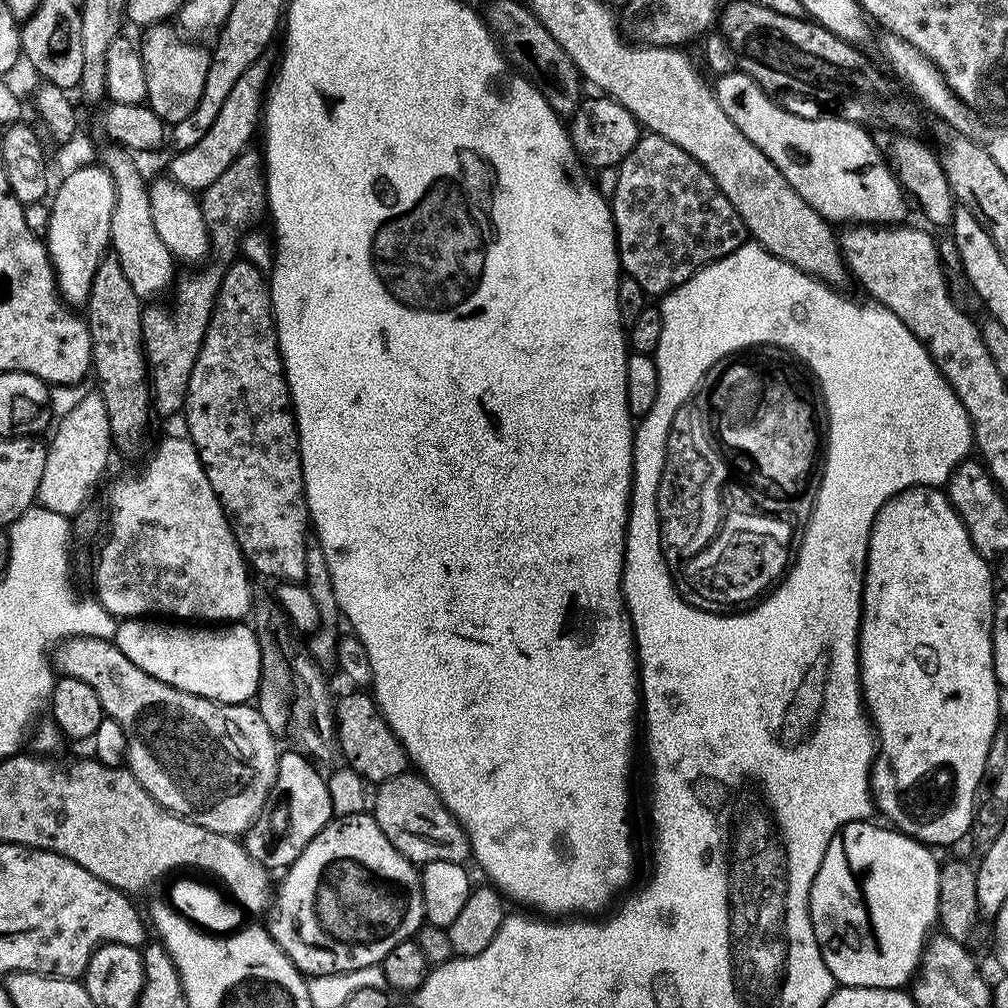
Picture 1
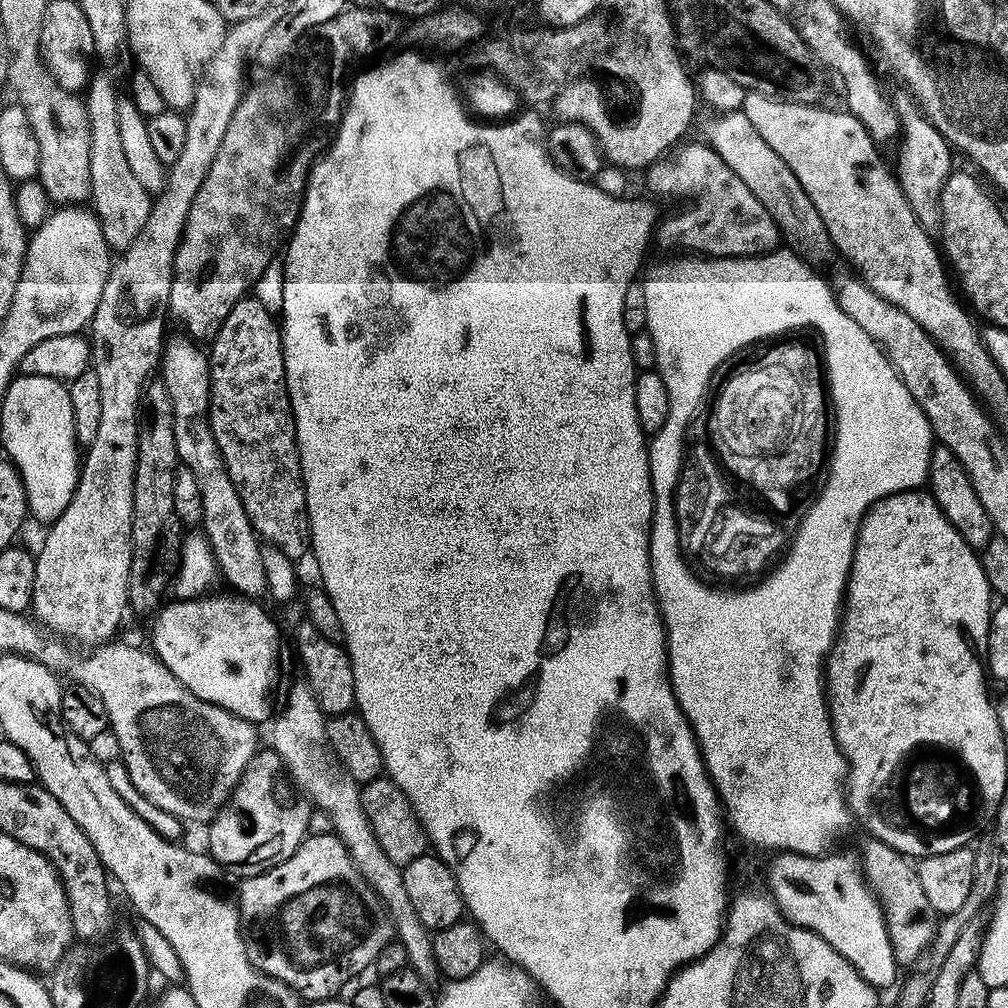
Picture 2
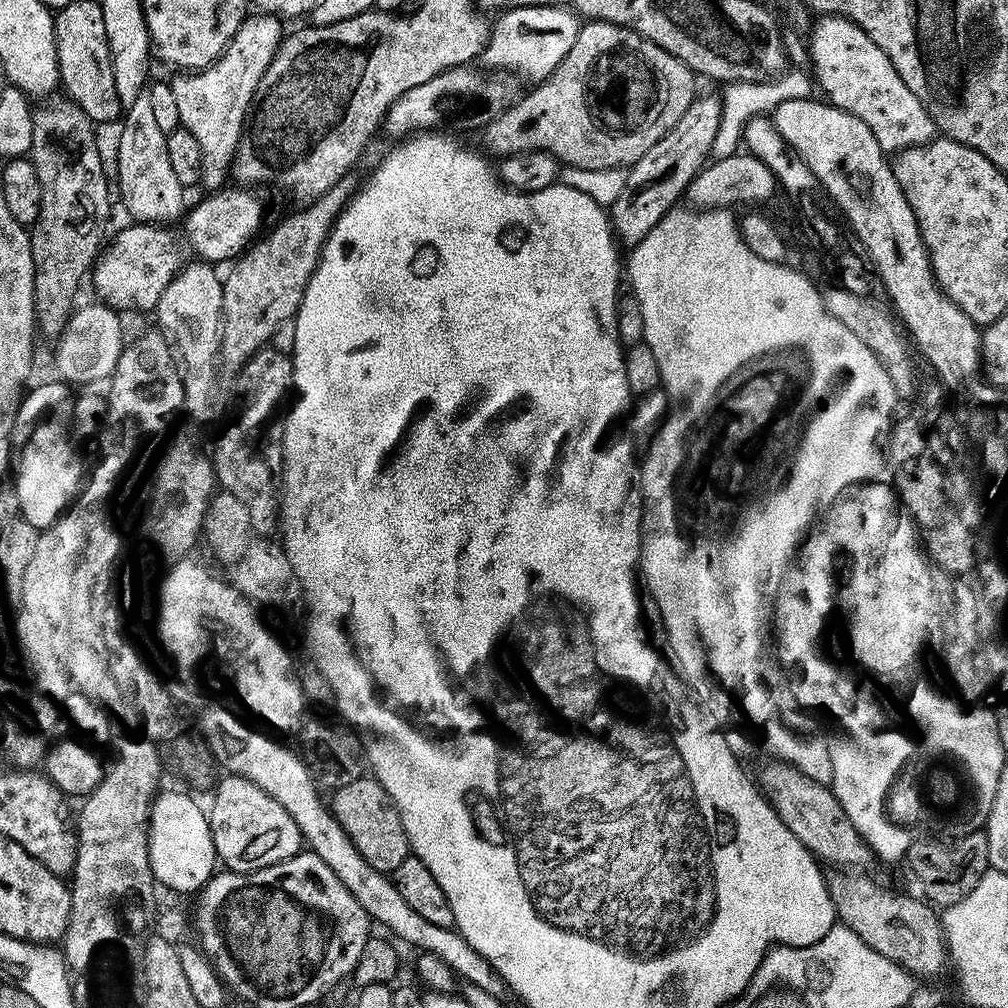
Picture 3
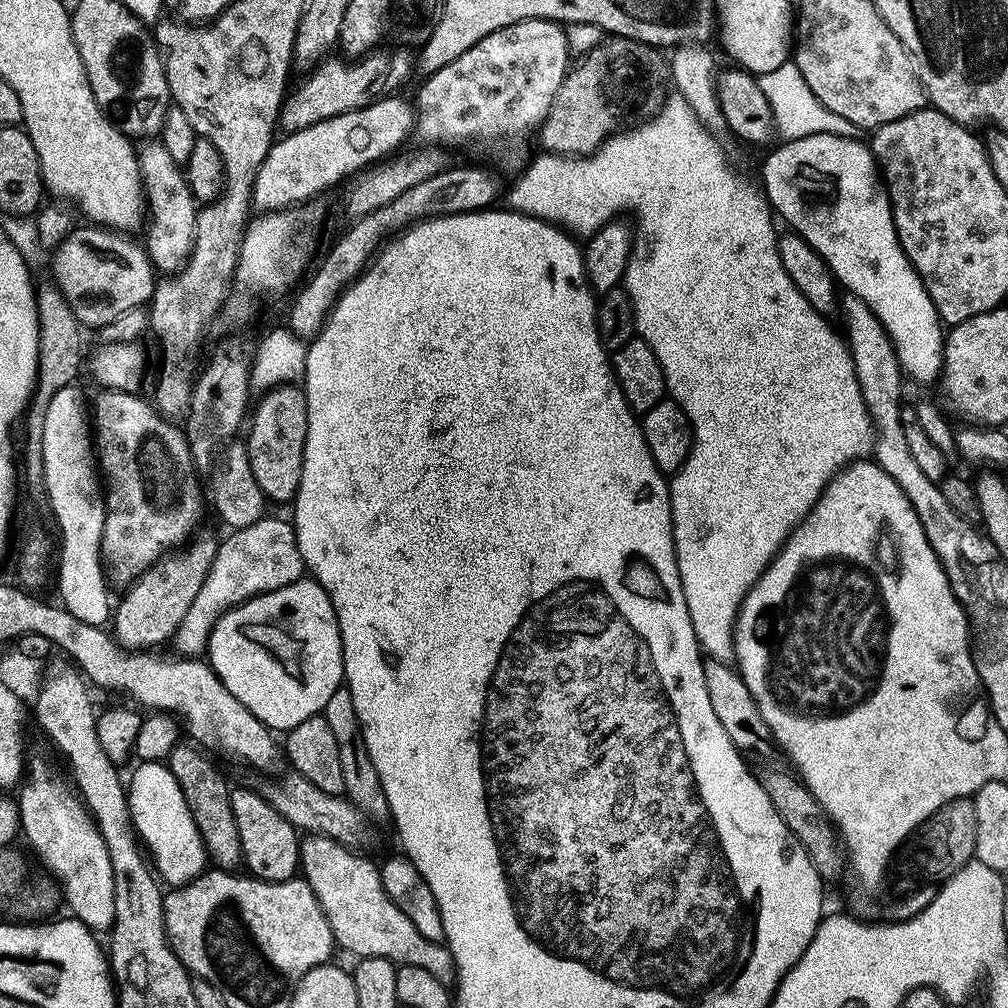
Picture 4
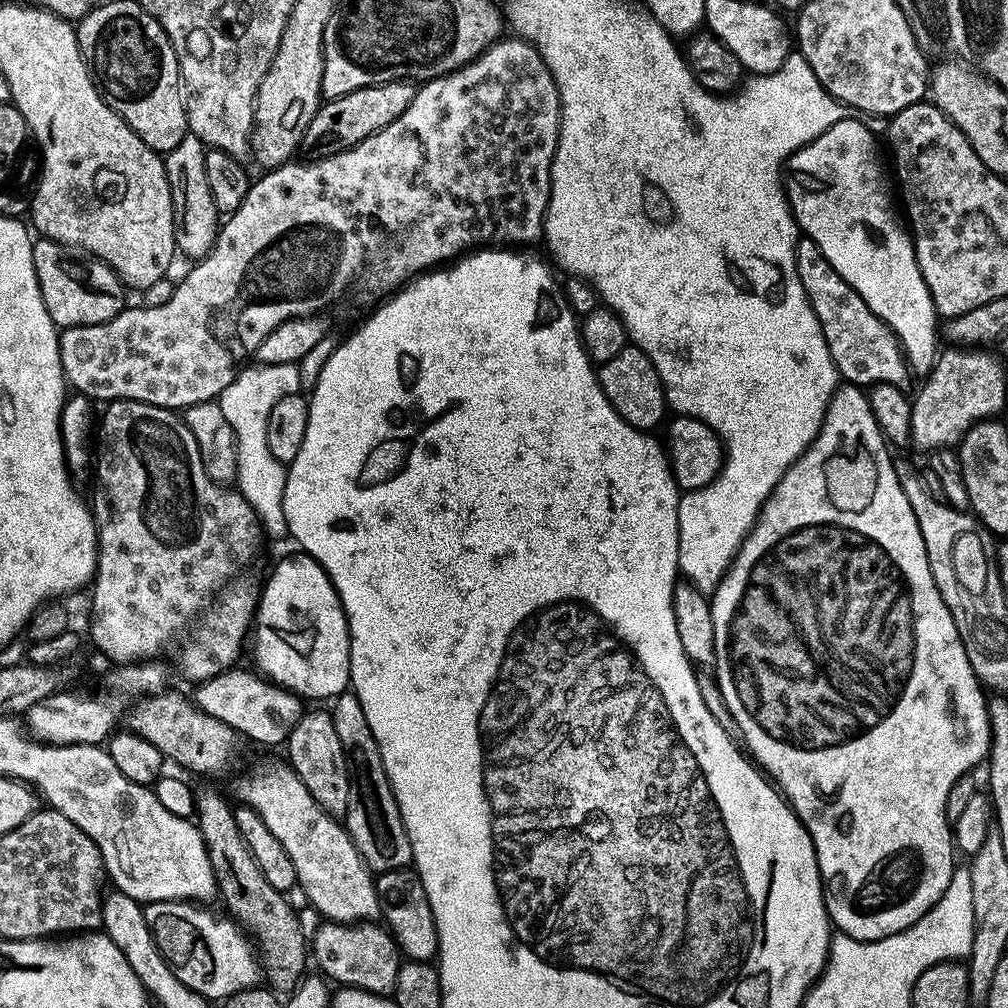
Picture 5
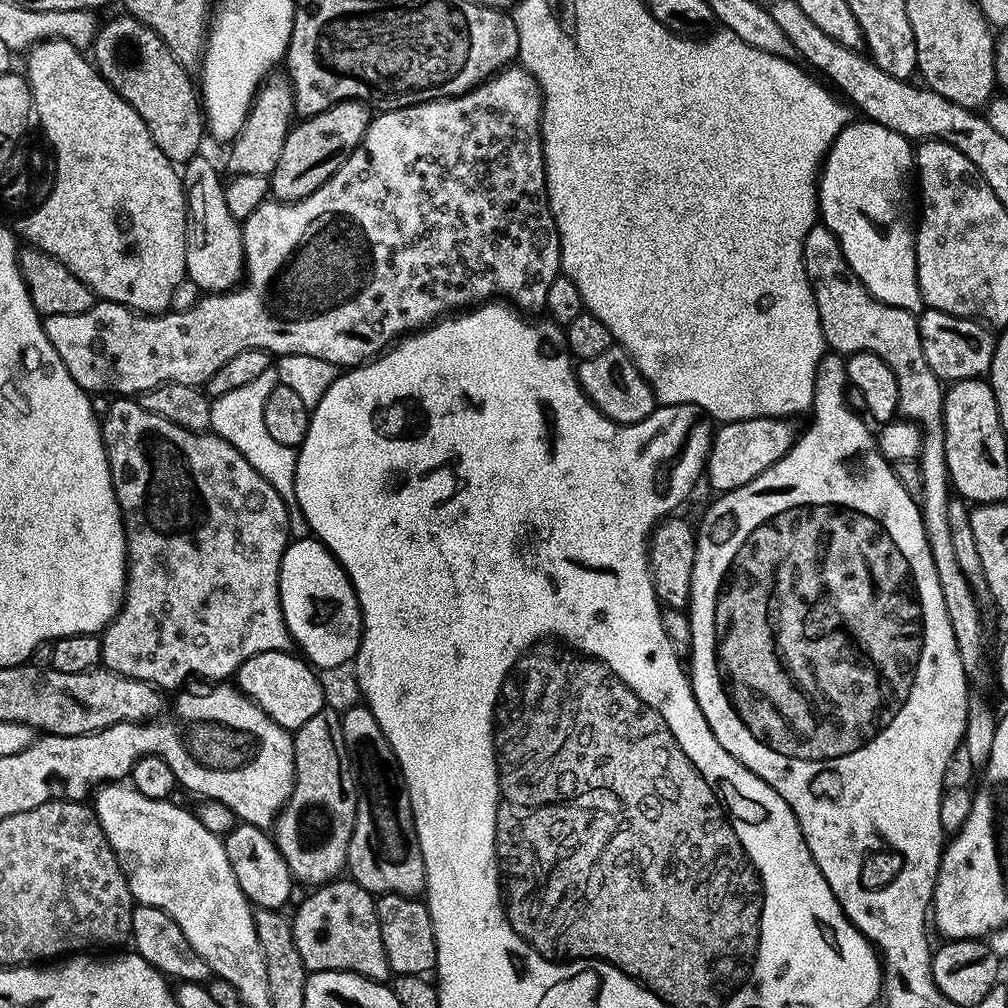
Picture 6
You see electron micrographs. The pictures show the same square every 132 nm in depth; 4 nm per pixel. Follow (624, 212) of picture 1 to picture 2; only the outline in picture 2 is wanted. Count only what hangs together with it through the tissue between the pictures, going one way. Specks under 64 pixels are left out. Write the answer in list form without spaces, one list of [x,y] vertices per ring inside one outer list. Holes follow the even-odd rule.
[[[689,142],[681,143],[679,146],[671,149],[663,158],[656,161],[654,164],[648,165],[646,171],[643,173],[644,176],[644,184],[649,188],[650,191],[653,192],[656,196],[661,196],[662,199],[668,200],[671,196],[692,196],[692,205],[689,208],[684,208],[681,212],[676,212],[673,216],[668,216],[659,221],[654,229],[654,244],[660,248],[684,248],[680,250],[687,250],[692,254],[699,254],[705,258],[764,258],[769,254],[775,253],[772,252],[776,247],[782,244],[782,237],[780,234],[780,228],[776,225],[774,218],[770,216],[767,212],[766,207],[755,198],[754,194],[750,192],[746,183],[742,182],[741,178],[738,178],[736,174],[734,174],[734,170],[730,170],[729,166],[723,162],[722,158],[718,156],[718,154],[713,150],[711,145],[707,142],[701,142],[701,144],[688,144]]]

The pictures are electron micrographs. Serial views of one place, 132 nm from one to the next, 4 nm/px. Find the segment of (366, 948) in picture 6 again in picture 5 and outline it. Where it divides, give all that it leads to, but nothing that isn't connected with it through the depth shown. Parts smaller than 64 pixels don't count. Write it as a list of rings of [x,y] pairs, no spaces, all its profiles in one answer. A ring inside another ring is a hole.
[[[335,922],[321,923],[321,928],[317,930],[316,937],[310,940],[310,956],[321,973],[329,981],[337,980],[337,985],[346,988],[361,988],[367,992],[372,992],[375,996],[388,996],[398,978],[398,970],[402,963],[402,953],[396,944],[387,927],[376,922],[357,922],[354,924],[338,924]]]

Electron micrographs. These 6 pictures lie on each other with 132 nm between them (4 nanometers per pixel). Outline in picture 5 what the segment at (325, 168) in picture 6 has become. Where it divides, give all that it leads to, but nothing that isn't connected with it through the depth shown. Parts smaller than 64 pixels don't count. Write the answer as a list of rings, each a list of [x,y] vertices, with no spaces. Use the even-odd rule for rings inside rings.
[[[395,80],[385,84],[371,84],[344,96],[333,96],[325,99],[314,114],[310,126],[304,135],[303,147],[316,152],[317,157],[332,156],[353,148],[358,142],[370,138],[378,130],[390,126],[410,106],[416,96],[417,85],[413,81]]]

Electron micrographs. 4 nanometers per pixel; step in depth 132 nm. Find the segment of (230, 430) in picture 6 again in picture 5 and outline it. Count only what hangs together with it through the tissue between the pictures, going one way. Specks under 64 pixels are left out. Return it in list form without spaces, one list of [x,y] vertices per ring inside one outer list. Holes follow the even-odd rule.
[[[257,363],[256,368],[248,367],[241,367],[237,371],[234,382],[230,382],[226,390],[222,390],[218,402],[222,406],[222,414],[226,414],[226,422],[230,422],[236,435],[238,466],[235,487],[256,511],[261,529],[280,540],[288,536],[288,523],[284,513],[284,491],[288,474],[286,465],[278,462],[278,458],[270,454],[270,446],[266,446],[266,422],[278,398],[294,396],[301,391],[299,370],[294,364]]]

